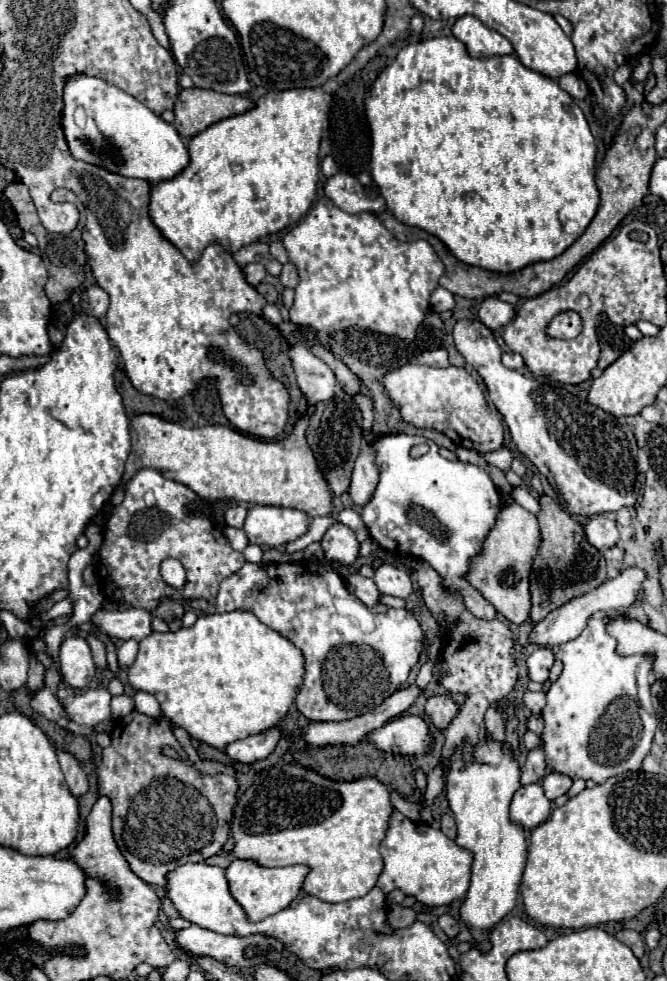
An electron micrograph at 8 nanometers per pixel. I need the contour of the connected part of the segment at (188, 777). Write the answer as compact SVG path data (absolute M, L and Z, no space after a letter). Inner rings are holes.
M132 710L118 720L110 738L112 742L104 748L102 764L98 766L98 792L112 800L114 838L132 872L148 884L164 886L166 874L176 868L170 864L182 856L200 852L208 844L214 848L212 856L220 854L230 834L238 782L228 774L204 776L186 760L164 756L160 750L166 744L182 754L182 746L164 716L150 718ZM176 782L190 790L168 790L174 788Z

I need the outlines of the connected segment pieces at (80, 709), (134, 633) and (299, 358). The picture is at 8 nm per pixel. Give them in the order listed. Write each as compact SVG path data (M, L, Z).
M66 682L58 686L58 696L66 706L68 716L82 726L96 726L110 718L110 692L104 688L76 692Z
M142 608L128 610L98 610L92 616L98 630L116 640L142 640L152 634L152 614Z
M302 344L290 346L288 356L292 360L298 386L308 402L326 402L334 396L334 386L336 386L334 372L320 358L316 358Z

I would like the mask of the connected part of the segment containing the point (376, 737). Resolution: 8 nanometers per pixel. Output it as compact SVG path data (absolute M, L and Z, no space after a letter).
M398 716L386 722L382 728L368 732L368 742L376 744L382 752L392 754L424 754L430 750L430 728L420 716Z

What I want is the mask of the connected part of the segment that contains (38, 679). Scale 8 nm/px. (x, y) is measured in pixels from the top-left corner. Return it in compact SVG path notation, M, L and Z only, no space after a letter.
M32 656L30 658L30 676L28 676L28 688L32 692L42 688L42 680L44 680L44 666Z

